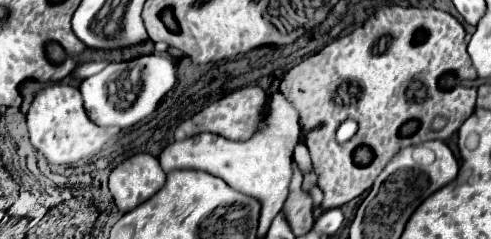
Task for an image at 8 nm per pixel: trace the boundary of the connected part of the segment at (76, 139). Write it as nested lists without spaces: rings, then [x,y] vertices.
[[[48,83],[36,95],[28,109],[28,133],[30,143],[56,165],[72,165],[80,159],[88,159],[100,153],[102,145],[114,137],[118,127],[100,127],[92,123],[82,107],[82,95],[76,87],[66,83]]]

